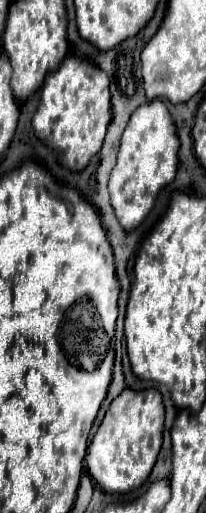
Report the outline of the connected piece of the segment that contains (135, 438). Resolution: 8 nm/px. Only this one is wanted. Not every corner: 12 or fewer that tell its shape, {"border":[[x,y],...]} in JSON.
{"border":[[156,388],[114,398],[86,454],[104,492],[140,488],[162,446]]}

